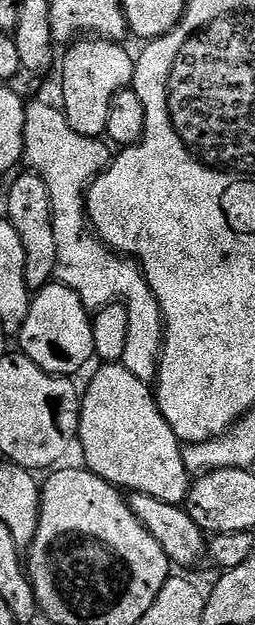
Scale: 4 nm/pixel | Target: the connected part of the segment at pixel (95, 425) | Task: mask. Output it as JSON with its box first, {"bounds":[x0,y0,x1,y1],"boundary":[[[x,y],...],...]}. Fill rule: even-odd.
{"bounds":[77,364,191,505],"boundary":[[[123,364],[103,366],[90,379],[89,386],[83,389],[77,443],[79,449],[81,445],[84,466],[117,488],[147,494],[172,505],[182,504],[188,498],[191,474],[183,463],[182,442],[171,430],[167,419],[163,419],[150,382],[131,375],[131,371],[127,371]]]}

